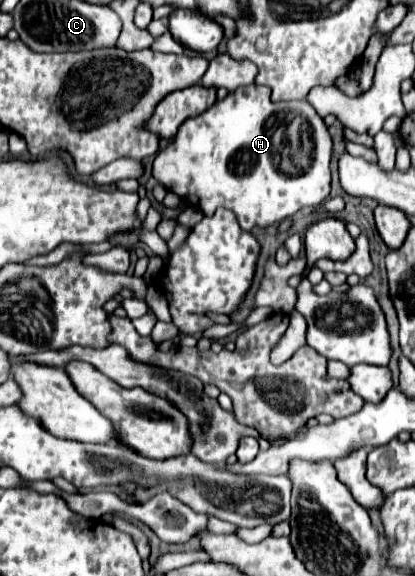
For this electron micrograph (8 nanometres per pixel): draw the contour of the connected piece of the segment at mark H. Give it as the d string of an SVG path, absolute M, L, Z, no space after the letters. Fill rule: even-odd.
M249 85L239 87L239 91L215 101L215 105L203 115L189 117L179 127L177 135L169 139L155 155L153 177L169 191L175 191L187 205L201 209L205 215L213 215L217 207L231 209L237 215L239 225L243 225L245 231L251 231L255 225L267 227L295 215L303 207L323 203L331 191L329 161L331 135L325 121L307 101L273 103L269 99L267 87ZM295 141L303 143L303 155L299 163L291 159L297 147L293 145Z

